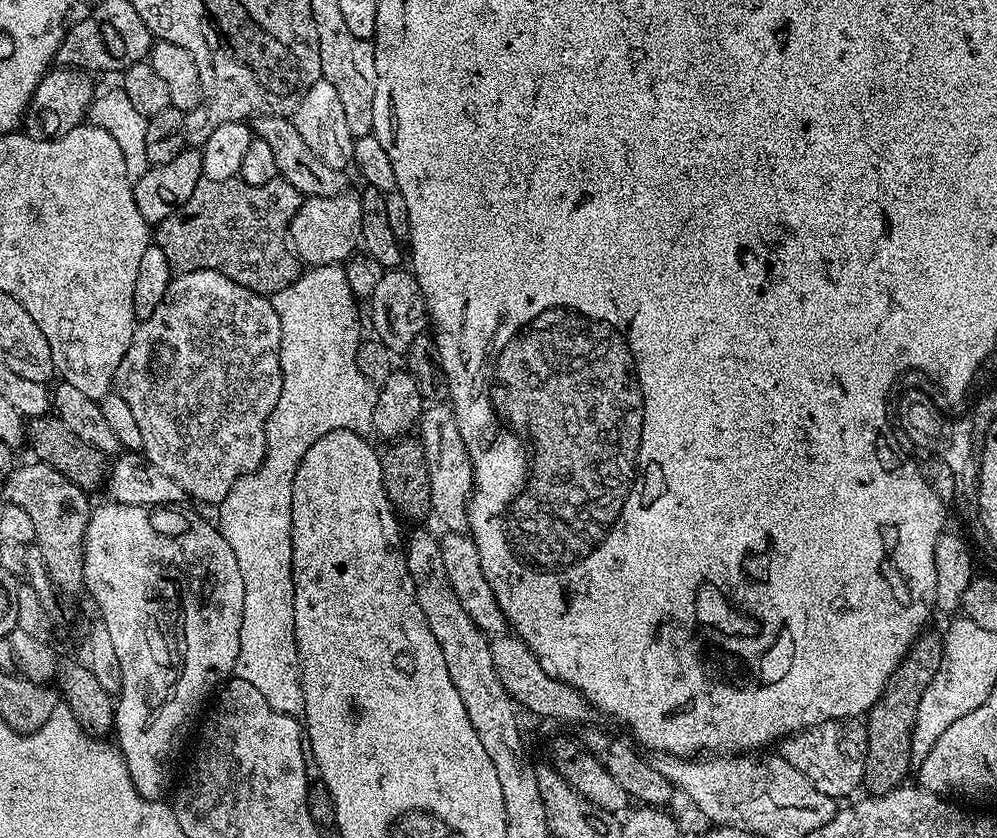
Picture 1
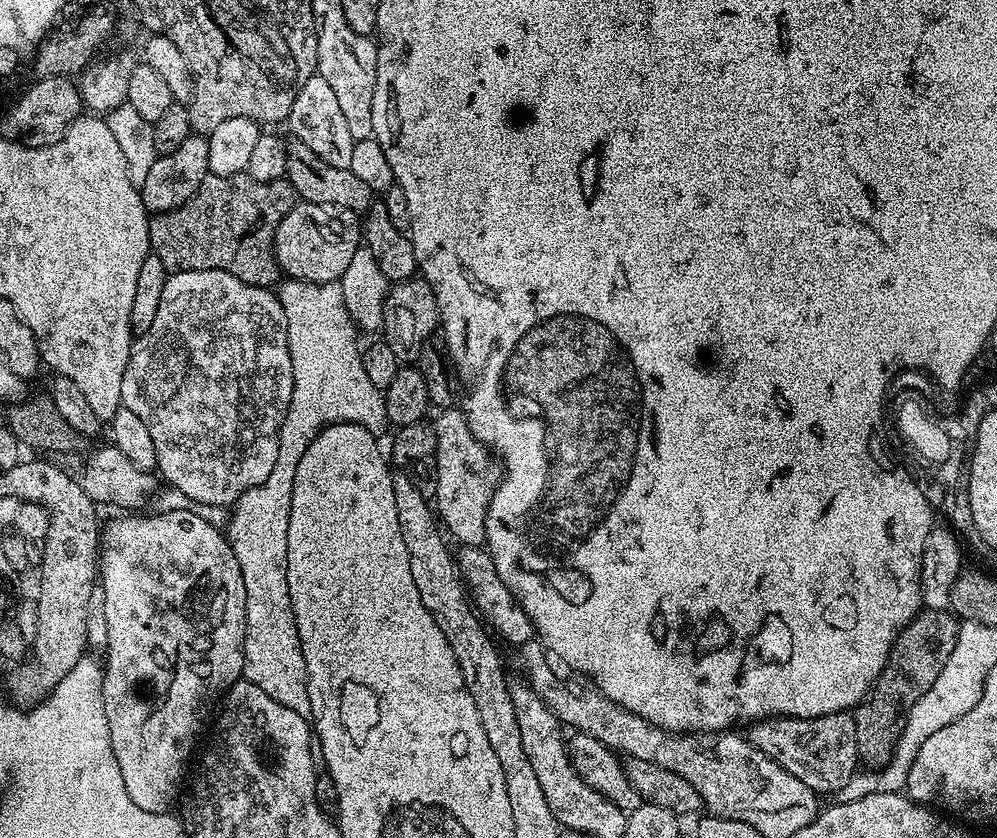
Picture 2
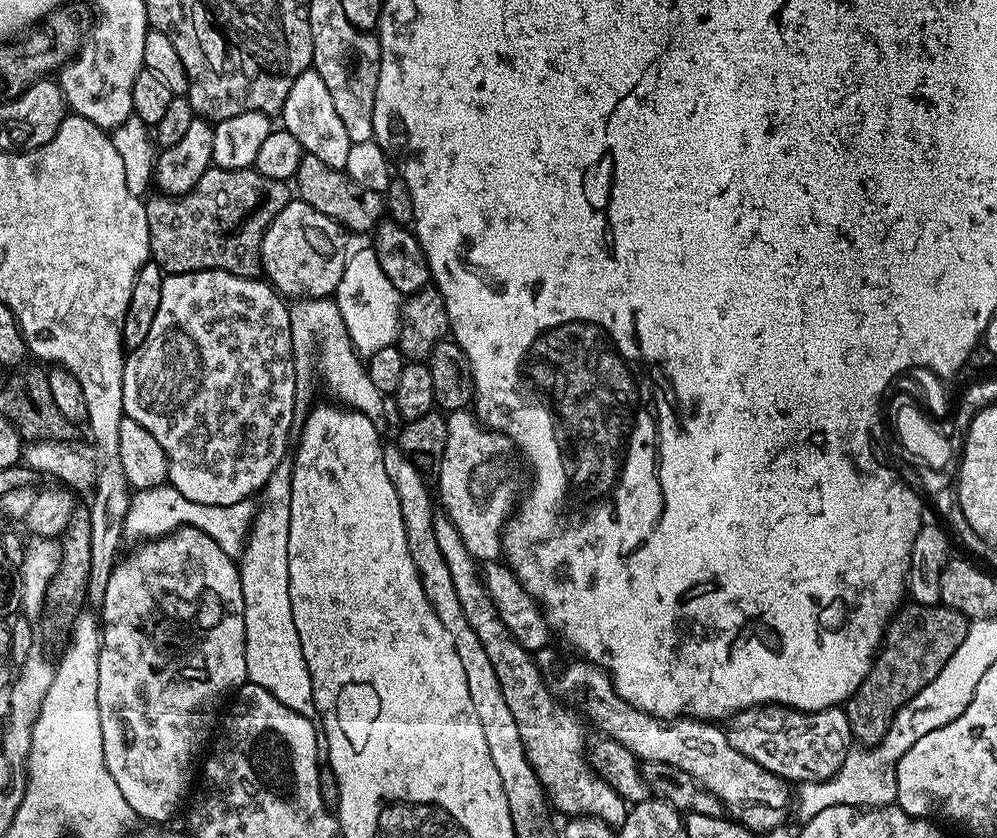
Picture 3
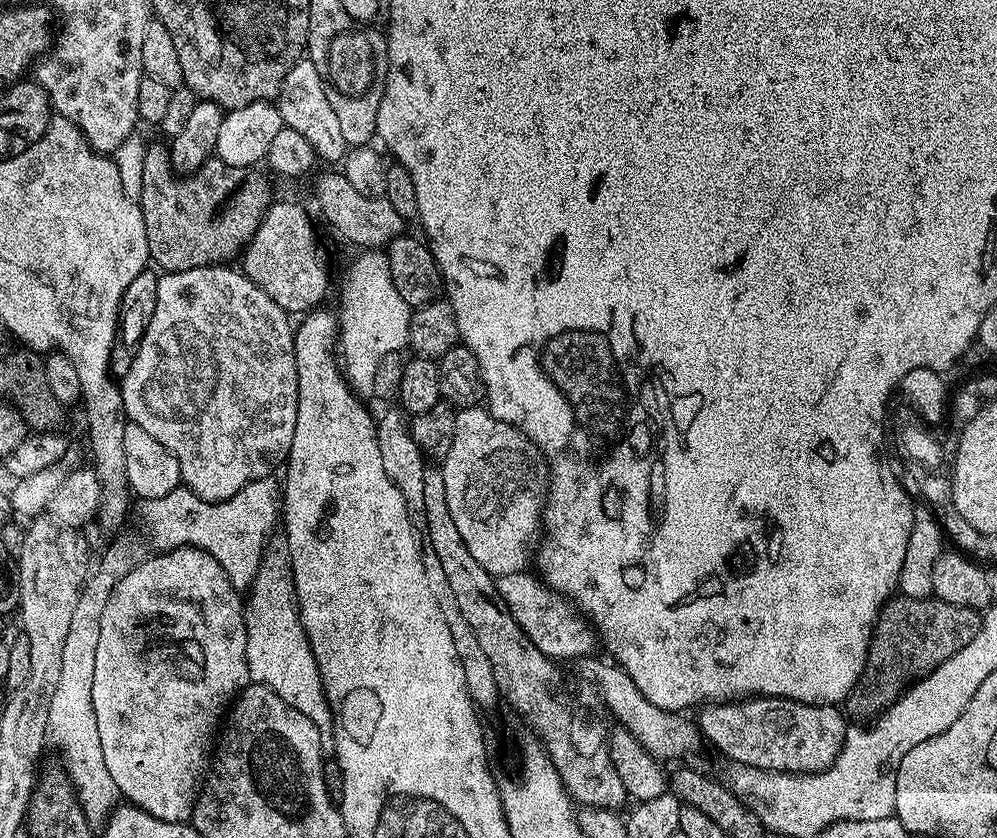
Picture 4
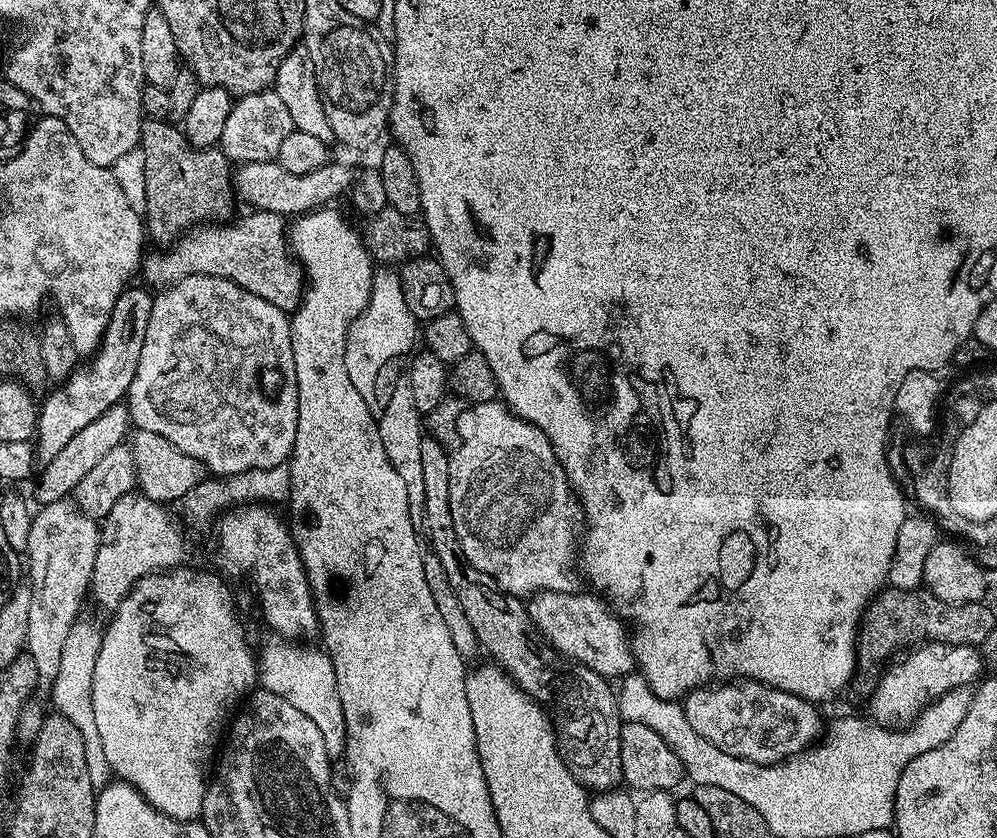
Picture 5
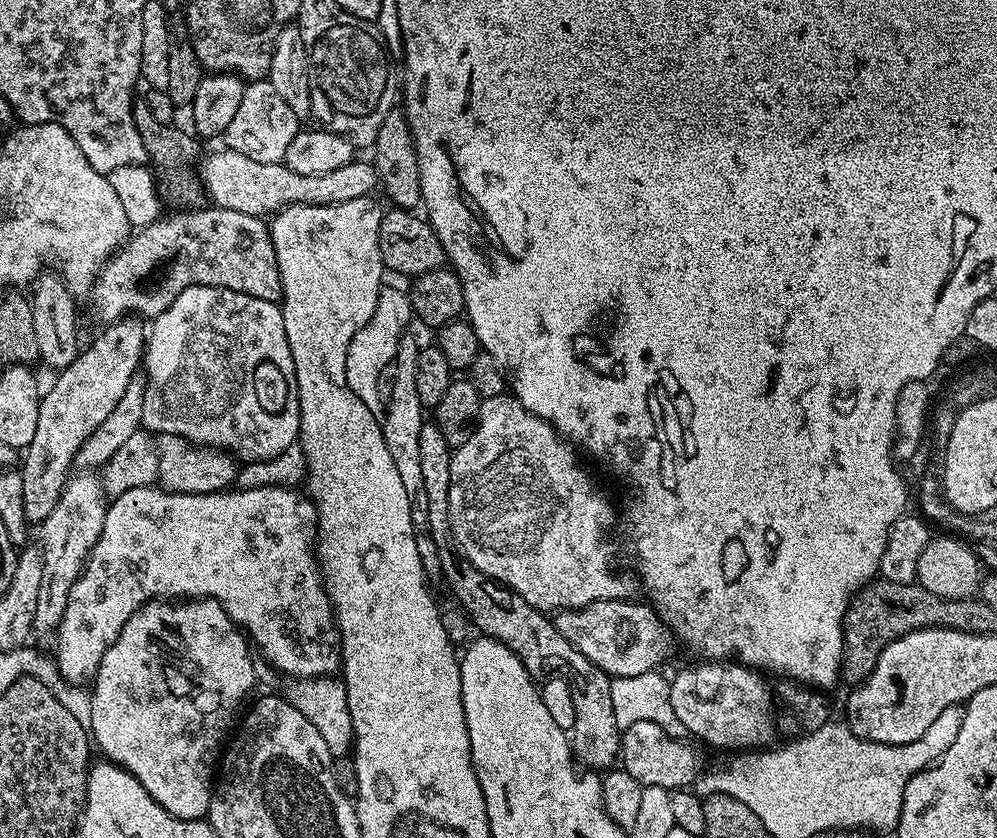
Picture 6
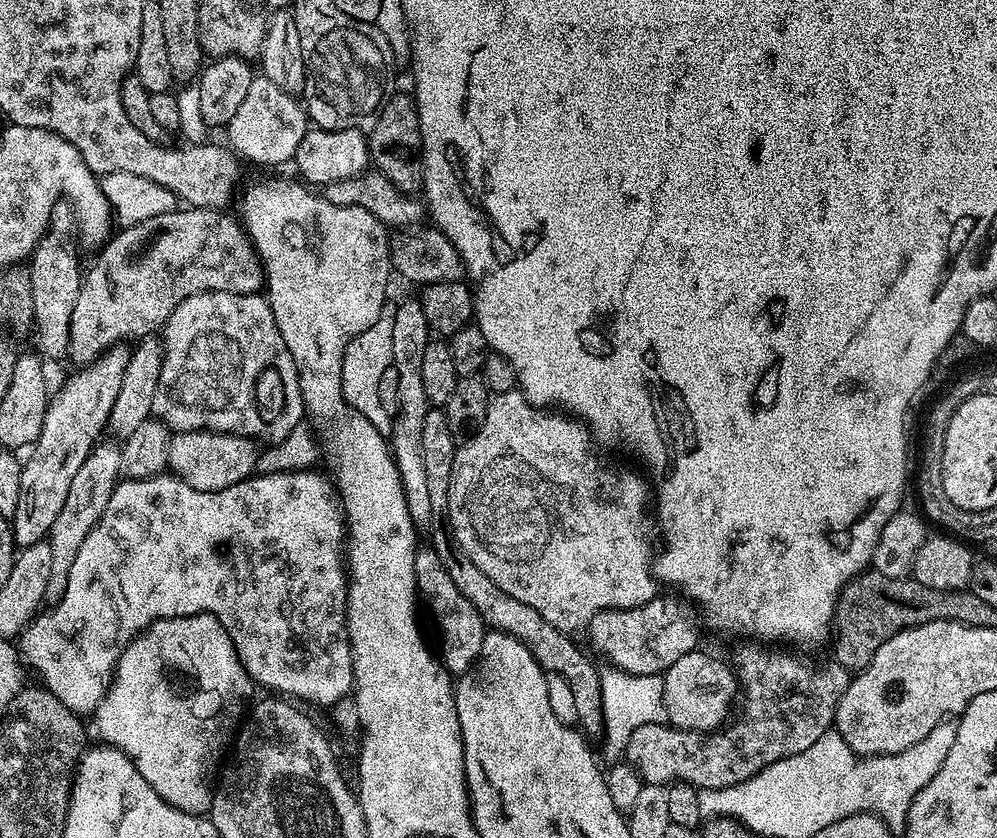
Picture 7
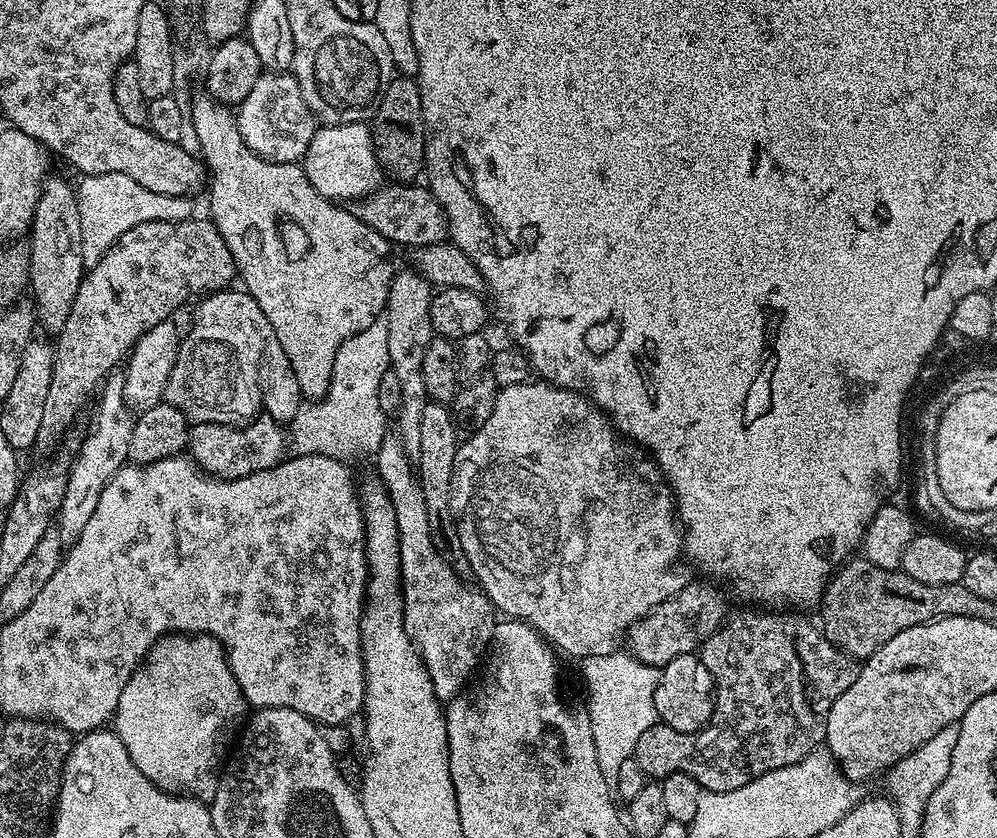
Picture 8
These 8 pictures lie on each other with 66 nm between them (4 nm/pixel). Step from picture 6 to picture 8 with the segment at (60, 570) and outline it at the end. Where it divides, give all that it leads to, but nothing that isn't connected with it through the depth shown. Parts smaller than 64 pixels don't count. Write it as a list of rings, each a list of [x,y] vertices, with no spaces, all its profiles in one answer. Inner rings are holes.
[[[120,374],[109,375],[98,392],[95,401],[96,409],[92,412],[92,421],[88,424],[88,437],[80,444],[76,452],[76,460],[71,461],[66,482],[66,494],[62,498],[62,506],[54,524],[60,533],[60,541],[71,546],[82,534],[86,522],[94,515],[98,507],[98,498],[102,498],[102,490],[106,490],[106,482],[114,478],[119,468],[123,468],[128,460],[128,447],[132,433],[134,413],[124,403],[124,378]]]

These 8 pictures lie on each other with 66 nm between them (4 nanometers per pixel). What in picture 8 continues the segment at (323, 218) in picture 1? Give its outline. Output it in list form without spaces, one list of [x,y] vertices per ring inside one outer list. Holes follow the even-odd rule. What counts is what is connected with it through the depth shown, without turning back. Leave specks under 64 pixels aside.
[[[196,219],[155,220],[139,224],[122,234],[122,238],[116,240],[116,245],[98,263],[85,271],[84,280],[78,286],[78,294],[74,298],[74,306],[70,306],[70,318],[66,318],[62,330],[54,340],[56,368],[52,371],[46,406],[42,409],[35,451],[50,451],[67,434],[68,427],[75,422],[84,403],[93,399],[115,369],[112,367],[116,363],[119,365],[127,357],[142,334],[158,326],[158,322],[173,319],[177,315],[175,312],[191,296],[200,298],[205,294],[223,292],[231,285],[228,284],[231,280],[237,279],[236,263],[230,250],[226,250],[226,242],[222,242],[222,234],[218,234],[211,219]]]

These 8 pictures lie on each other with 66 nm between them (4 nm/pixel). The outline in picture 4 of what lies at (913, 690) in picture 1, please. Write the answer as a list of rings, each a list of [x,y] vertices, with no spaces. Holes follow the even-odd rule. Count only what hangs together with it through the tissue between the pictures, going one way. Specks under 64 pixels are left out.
[[[893,595],[881,608],[880,617],[872,628],[864,669],[842,702],[843,711],[849,717],[857,716],[860,722],[883,716],[884,711],[904,695],[909,685],[946,662],[946,658],[962,650],[962,646],[978,634],[980,617],[981,613],[975,608],[954,606],[945,600]]]

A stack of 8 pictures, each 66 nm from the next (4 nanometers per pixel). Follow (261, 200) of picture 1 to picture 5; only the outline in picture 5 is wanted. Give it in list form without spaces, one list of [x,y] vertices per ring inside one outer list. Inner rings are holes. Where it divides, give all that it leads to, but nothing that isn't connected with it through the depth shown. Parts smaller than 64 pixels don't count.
[[[143,119],[140,122],[138,145],[146,158],[146,206],[142,213],[146,221],[146,236],[156,246],[171,246],[185,232],[209,222],[224,222],[229,219],[234,201],[234,180],[230,175],[230,161],[219,147],[198,149],[184,137],[183,131],[168,120]]]

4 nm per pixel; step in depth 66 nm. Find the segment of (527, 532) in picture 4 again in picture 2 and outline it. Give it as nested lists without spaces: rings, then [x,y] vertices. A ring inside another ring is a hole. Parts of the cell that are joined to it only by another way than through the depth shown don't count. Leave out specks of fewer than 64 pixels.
[[[459,407],[443,409],[439,415],[440,417],[434,420],[436,429],[436,475],[434,477],[436,500],[434,496],[434,512],[439,523],[446,529],[447,535],[453,541],[455,541],[454,539],[457,540],[457,545],[480,546],[484,544],[486,510],[490,506],[492,495],[495,494],[496,488],[500,484],[502,468],[494,459],[489,445],[478,442],[478,438],[474,438],[468,420]]]

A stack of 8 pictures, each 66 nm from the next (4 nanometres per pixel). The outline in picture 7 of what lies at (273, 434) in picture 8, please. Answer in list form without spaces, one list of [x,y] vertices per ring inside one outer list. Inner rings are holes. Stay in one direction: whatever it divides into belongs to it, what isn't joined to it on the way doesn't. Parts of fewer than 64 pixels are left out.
[[[173,431],[168,437],[168,468],[171,475],[194,486],[194,490],[217,492],[247,480],[256,472],[261,449],[251,436],[231,436],[229,432]]]

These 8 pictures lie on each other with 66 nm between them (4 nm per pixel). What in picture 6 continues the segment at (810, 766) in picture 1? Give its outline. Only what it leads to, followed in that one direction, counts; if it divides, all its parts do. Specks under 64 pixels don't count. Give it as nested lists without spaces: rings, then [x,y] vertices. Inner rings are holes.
[[[696,662],[693,668],[684,668],[676,677],[671,677],[668,685],[670,706],[674,706],[674,714],[678,714],[678,720],[689,737],[697,736],[716,748],[760,750],[772,736],[772,724],[764,717],[764,708],[771,706],[772,696],[774,700],[774,692],[764,685],[763,678],[759,671],[735,662]]]

